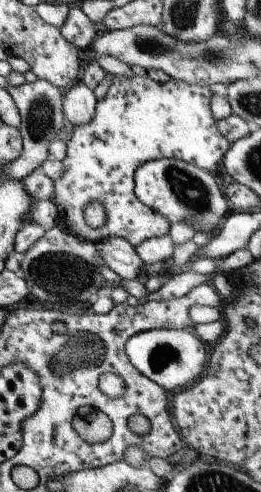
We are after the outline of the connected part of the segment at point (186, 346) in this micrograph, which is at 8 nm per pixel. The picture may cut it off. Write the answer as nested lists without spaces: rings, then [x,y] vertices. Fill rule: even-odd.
[[[157,328],[134,333],[124,343],[124,354],[141,375],[169,393],[197,380],[205,365],[205,347],[187,329]]]

